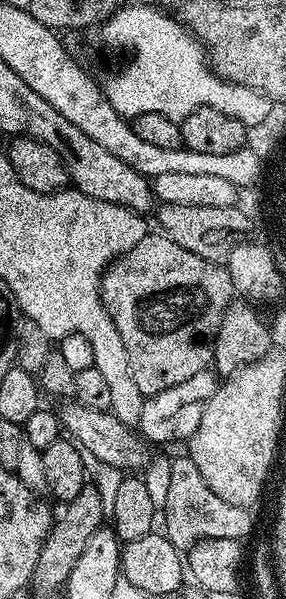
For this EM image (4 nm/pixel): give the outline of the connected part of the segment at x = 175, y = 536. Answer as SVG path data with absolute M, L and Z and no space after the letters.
M191 456L171 459L170 492L166 494L166 506L162 509L163 529L166 537L175 544L176 549L187 552L202 540L244 540L252 530L253 511L246 506L230 504L222 500L194 464Z

